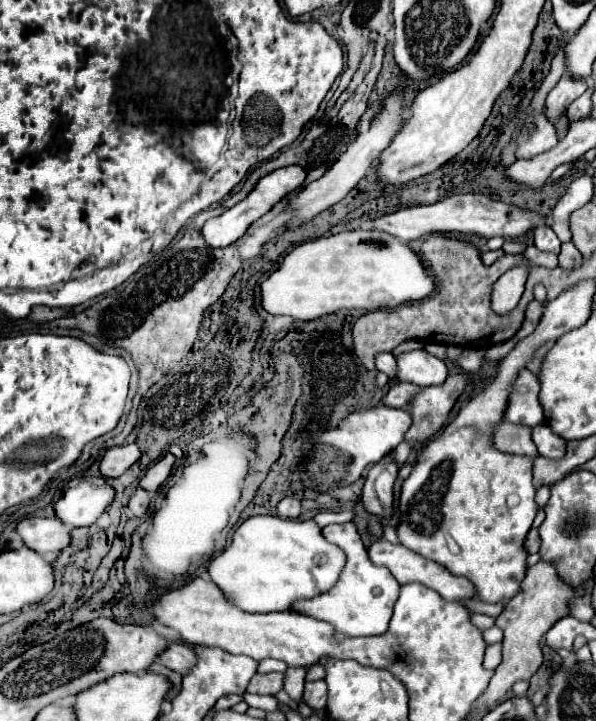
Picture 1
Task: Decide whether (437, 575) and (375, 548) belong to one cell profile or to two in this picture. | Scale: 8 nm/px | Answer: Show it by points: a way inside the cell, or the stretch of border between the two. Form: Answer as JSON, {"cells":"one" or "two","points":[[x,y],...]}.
{"cells":"one","points":[[417,568],[385,557],[373,554]]}

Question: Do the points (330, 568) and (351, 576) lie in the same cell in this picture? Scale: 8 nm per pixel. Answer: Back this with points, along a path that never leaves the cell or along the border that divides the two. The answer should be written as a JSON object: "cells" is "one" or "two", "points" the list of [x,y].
{"cells":"two","points":[[319,594],[324,594],[337,583],[346,564],[345,553],[338,546],[327,541]]}

